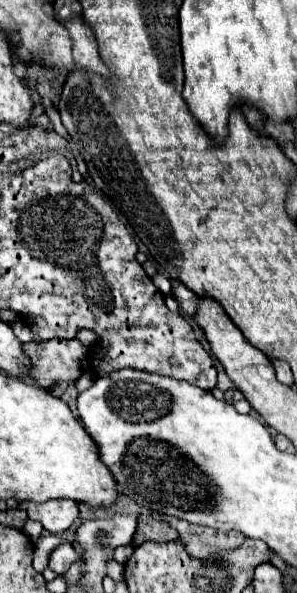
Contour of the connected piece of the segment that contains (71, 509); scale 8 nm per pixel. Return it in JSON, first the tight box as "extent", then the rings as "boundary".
{"extent":[20,499,78,533],"boundary":[[[50,499],[44,503],[26,501],[20,503],[20,507],[26,509],[30,519],[40,521],[42,527],[50,533],[66,531],[78,517],[78,503],[72,499]]]}

